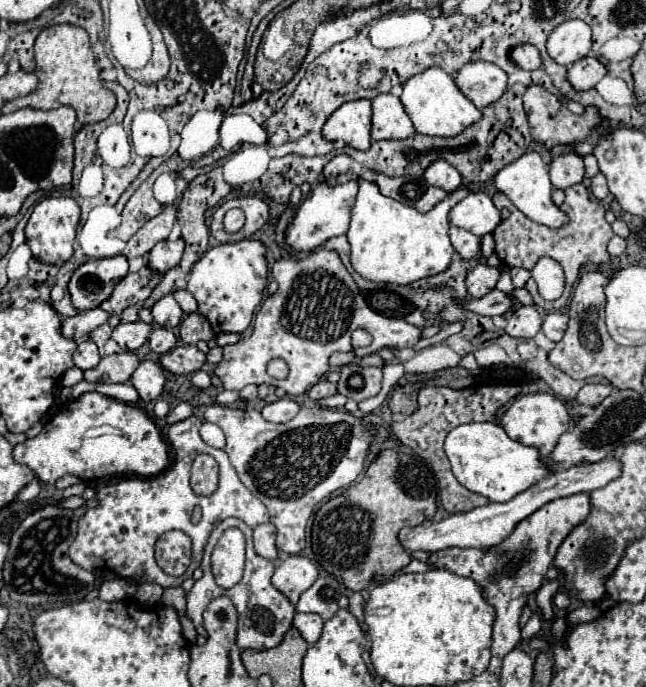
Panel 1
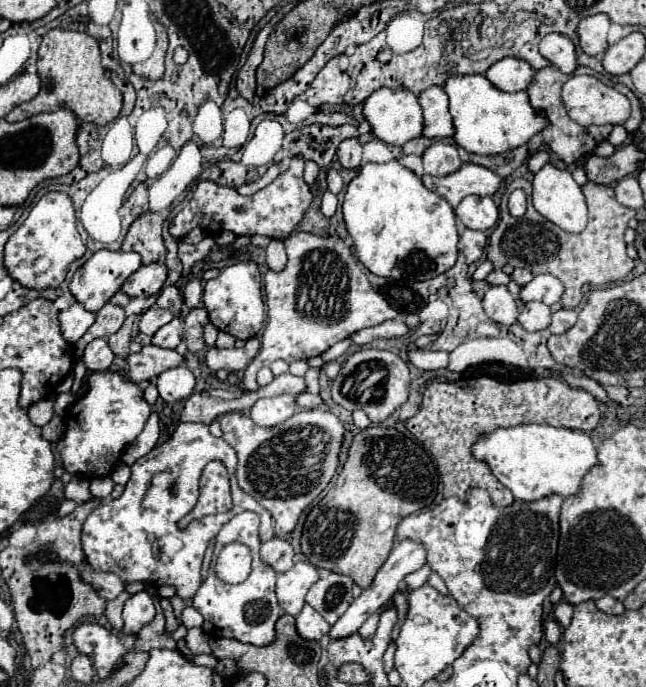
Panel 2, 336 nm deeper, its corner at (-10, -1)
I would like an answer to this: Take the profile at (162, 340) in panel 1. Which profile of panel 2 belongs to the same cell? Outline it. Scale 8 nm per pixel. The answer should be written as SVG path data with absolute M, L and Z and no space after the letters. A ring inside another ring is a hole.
M174 317L168 325L160 327L154 337L152 337L152 343L158 345L158 347L164 347L164 349L176 349L178 343L182 341L182 327L180 327L180 319Z

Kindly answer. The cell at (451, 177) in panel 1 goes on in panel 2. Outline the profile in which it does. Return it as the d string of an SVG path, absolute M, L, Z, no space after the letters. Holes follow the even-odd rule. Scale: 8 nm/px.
M434 143L426 149L426 153L422 155L424 159L424 173L434 175L434 177L442 177L442 175L450 175L454 171L458 171L458 167L462 167L462 161L458 157L458 149L452 143Z

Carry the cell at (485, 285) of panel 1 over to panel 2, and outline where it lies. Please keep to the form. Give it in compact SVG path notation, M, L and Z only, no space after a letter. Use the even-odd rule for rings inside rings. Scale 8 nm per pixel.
M492 285L484 295L484 311L486 315L500 323L500 325L512 325L518 317L518 307L514 297L510 295L506 285Z

